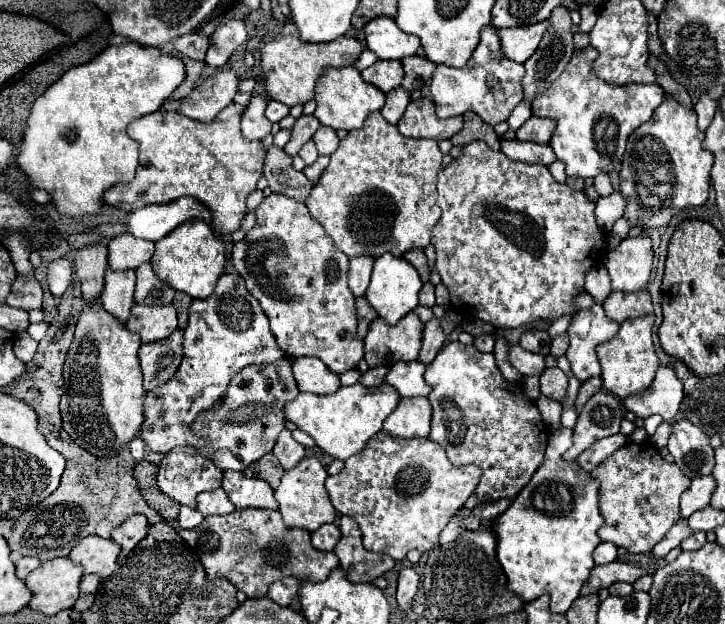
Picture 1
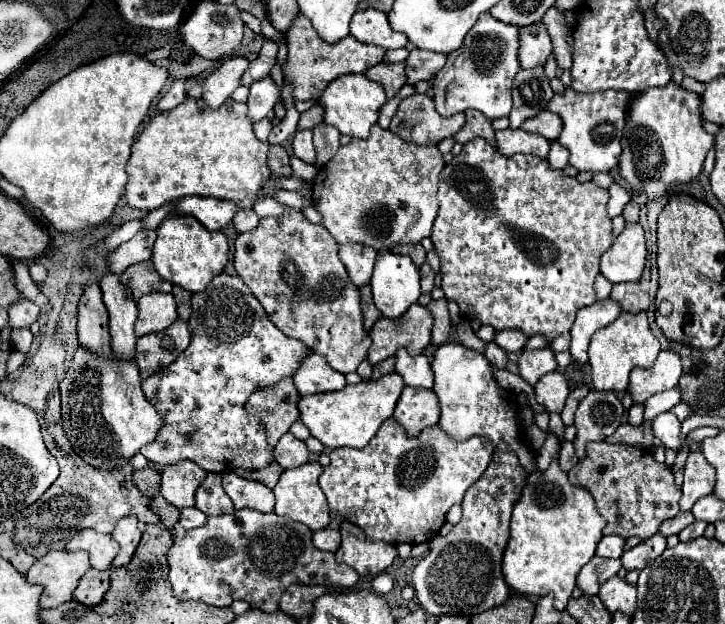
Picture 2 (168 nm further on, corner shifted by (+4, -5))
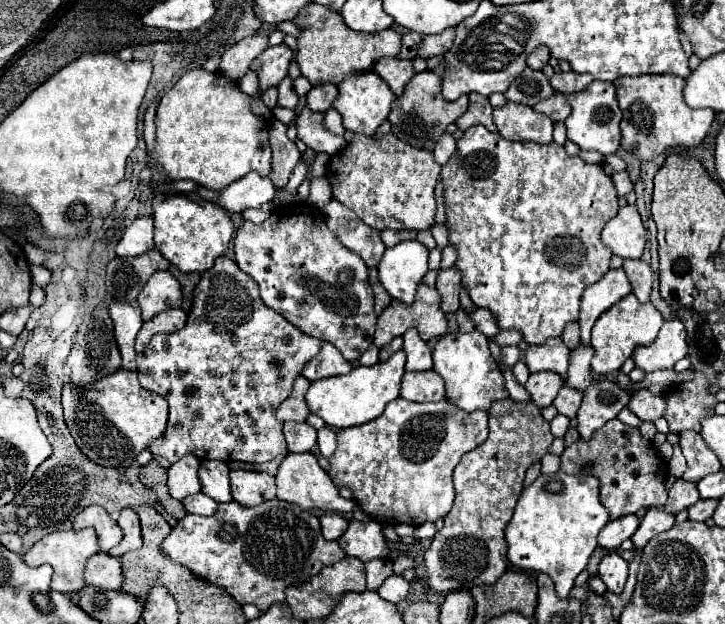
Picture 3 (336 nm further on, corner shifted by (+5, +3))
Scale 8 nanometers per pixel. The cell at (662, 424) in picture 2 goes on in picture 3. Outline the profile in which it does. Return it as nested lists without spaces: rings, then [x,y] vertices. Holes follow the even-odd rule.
[[[640,390],[632,396],[628,408],[644,422],[654,422],[664,416],[666,412],[666,400],[652,396],[648,390]]]

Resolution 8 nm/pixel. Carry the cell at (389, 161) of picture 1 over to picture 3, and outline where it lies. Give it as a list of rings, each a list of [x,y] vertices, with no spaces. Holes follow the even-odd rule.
[[[356,132],[352,142],[334,154],[326,166],[326,178],[332,186],[332,198],[354,210],[356,216],[374,230],[426,230],[434,222],[434,188],[440,176],[440,164],[430,150],[414,148],[396,134],[382,138]]]

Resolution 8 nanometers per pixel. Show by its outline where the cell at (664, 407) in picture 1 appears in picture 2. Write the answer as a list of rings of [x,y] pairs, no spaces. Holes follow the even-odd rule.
[[[661,350],[655,364],[651,368],[633,368],[629,394],[633,402],[645,402],[649,396],[671,390],[679,384],[681,376],[681,358],[677,352]]]

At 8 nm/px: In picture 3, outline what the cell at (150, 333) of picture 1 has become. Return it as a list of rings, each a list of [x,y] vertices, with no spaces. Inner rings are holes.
[[[156,272],[154,276],[150,276],[146,286],[138,294],[138,304],[142,308],[142,320],[150,320],[156,314],[170,308],[180,308],[180,284],[174,280],[170,272]]]

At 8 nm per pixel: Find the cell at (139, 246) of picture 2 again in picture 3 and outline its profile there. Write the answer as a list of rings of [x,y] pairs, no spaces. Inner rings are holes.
[[[140,216],[136,218],[124,232],[122,240],[118,242],[116,246],[116,254],[120,258],[126,258],[126,256],[138,256],[138,254],[144,254],[146,250],[154,248],[154,242],[152,242],[152,232],[154,232],[154,222],[152,222],[152,216]]]

